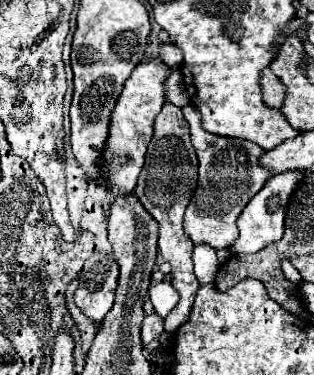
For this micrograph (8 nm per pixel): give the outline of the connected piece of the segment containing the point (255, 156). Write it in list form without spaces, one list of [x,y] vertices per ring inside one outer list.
[[[191,104],[183,106],[183,114],[185,114],[185,120],[189,122],[191,142],[199,158],[199,184],[185,210],[183,230],[191,238],[191,242],[197,246],[207,244],[215,250],[229,248],[233,246],[239,234],[235,222],[243,212],[243,206],[247,206],[253,194],[257,194],[263,188],[263,182],[267,182],[269,178],[269,170],[257,164],[263,150],[257,144],[247,140],[221,138],[205,132],[201,128],[201,114]]]

